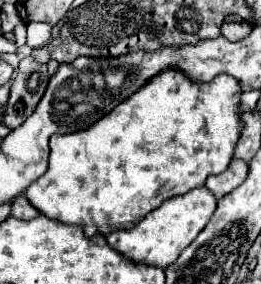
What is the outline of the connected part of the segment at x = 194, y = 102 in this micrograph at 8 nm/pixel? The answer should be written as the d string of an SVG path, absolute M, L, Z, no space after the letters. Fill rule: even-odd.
M163 70L157 78L145 82L137 94L115 106L87 130L53 136L49 168L25 190L25 194L47 218L79 224L87 236L107 236L115 228L137 224L167 198L185 194L195 186L203 186L209 174L221 174L229 166L245 126L241 120L241 94L243 90L237 78L227 74L219 74L211 82L197 84L181 70Z

